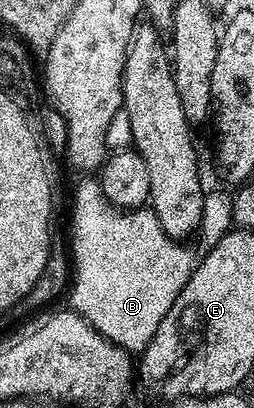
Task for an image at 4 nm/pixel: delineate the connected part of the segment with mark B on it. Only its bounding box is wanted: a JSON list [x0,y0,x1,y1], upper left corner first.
[68,177,199,352]

